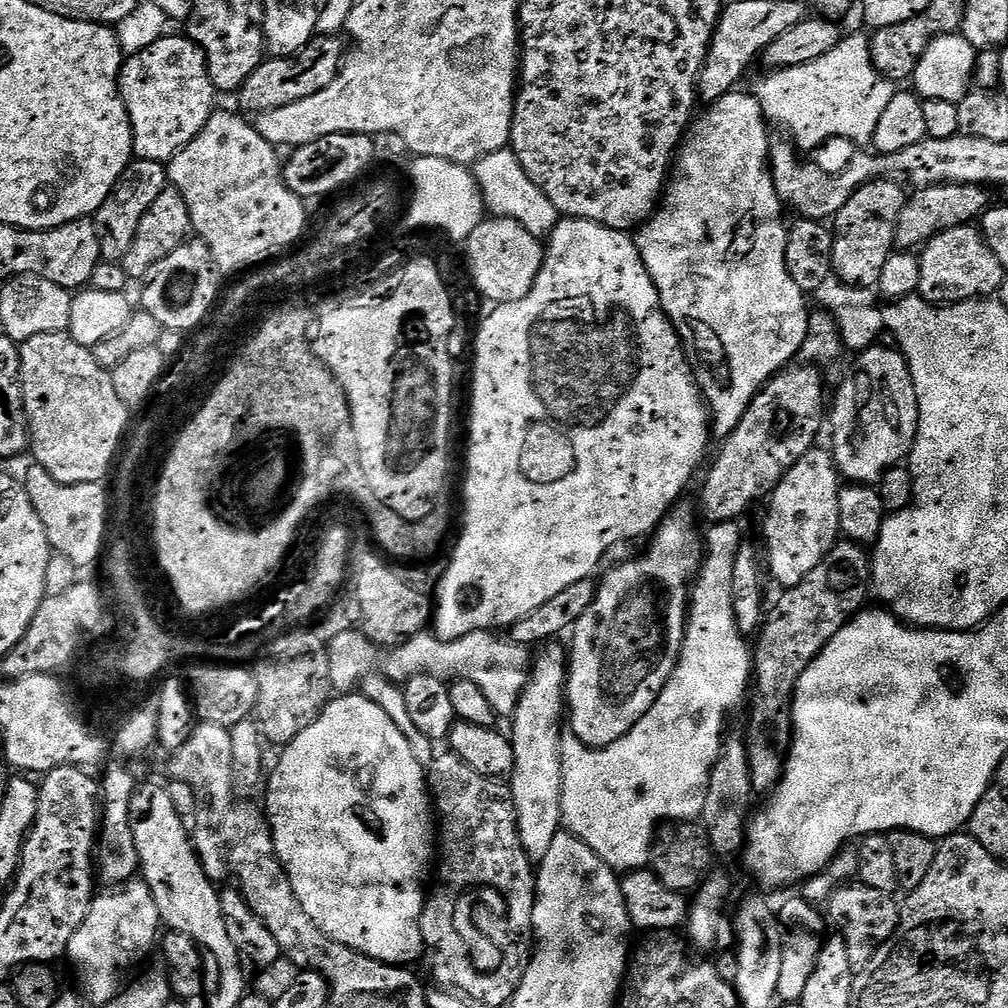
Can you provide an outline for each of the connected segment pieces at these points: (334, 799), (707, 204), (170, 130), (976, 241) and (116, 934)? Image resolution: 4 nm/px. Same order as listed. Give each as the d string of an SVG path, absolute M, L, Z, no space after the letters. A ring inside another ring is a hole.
M340 694L329 699L320 717L298 738L294 738L289 744L283 745L280 761L276 769L271 772L266 780L268 793L262 799L263 807L266 809L268 825L272 828L272 841L276 847L276 857L282 862L286 874L290 878L290 886L302 902L302 910L310 914L310 918L334 942L342 946L352 948L356 952L366 954L370 958L380 960L383 964L398 964L401 966L411 965L411 960L416 960L420 952L425 951L424 939L420 933L420 916L424 912L424 901L426 899L426 888L424 892L424 875L428 867L434 864L434 849L438 844L438 836L434 831L434 801L428 791L426 779L426 768L419 764L414 758L414 751L410 742L402 734L398 726L391 721L391 718L383 710L382 706L376 705L363 694Z
M737 90L718 98L718 102L707 105L699 113L698 119L689 127L670 169L670 179L662 193L662 203L657 207L654 215L639 229L638 247L640 257L658 290L660 308L667 314L668 320L674 326L674 330L680 339L680 345L684 347L684 355L688 357L688 365L692 368L692 377L700 387L704 403L710 409L710 428L717 437L723 438L730 435L740 425L740 419L744 417L745 410L750 402L760 391L761 387L768 383L777 372L789 367L799 357L802 342L808 337L808 317L810 307L806 301L806 293L798 286L794 286L794 278L790 278L790 270L786 270L786 238L788 228L780 217L782 205L776 187L772 181L770 167L770 139L768 140L769 121L764 119L764 111L755 95L748 96L743 90Z
M165 34L158 42L154 42L154 46L146 46L146 50L131 53L120 65L118 94L128 111L128 121L132 127L132 151L137 160L171 160L200 133L217 107L218 93L208 73L204 52L187 35L172 35Z
M963 224L954 230L940 232L923 245L920 257L920 291L928 304L947 306L963 304L965 300L992 298L1006 278L1006 269L984 240L979 227Z
M143 879L125 880L109 888L112 889L101 896L100 893L93 895L86 922L82 922L74 938L70 938L66 953L84 983L83 995L96 1006L103 1006L120 993L125 983L124 971L155 942L156 931L162 928L154 894L150 894Z

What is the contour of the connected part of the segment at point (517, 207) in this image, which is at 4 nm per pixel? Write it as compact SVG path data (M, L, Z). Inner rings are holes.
M511 147L498 150L489 156L483 156L474 165L476 185L480 187L480 193L484 196L485 209L490 210L491 215L496 218L507 218L518 222L530 234L541 238L547 237L548 233L556 226L558 213L554 202L530 182L526 170L518 162L518 158L512 153Z

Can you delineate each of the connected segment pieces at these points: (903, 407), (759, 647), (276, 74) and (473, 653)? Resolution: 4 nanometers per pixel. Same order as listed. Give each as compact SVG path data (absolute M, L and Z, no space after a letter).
M873 346L855 357L852 373L840 384L836 392L836 405L830 408L832 444L830 451L836 461L836 471L845 481L854 484L879 485L884 471L908 459L918 430L918 398L910 374L910 366L904 353L892 348Z
M844 538L832 547L822 562L818 562L818 566L814 566L814 570L810 570L810 574L806 574L806 578L802 578L802 582L798 582L798 586L784 588L776 605L767 609L766 619L754 640L751 678L754 691L746 731L754 793L771 793L784 771L784 762L792 749L792 698L798 678L806 666L814 662L826 642L869 603L871 587L869 549Z
M339 35L313 36L311 42L301 52L294 56L277 56L265 59L264 63L246 78L246 82L240 88L238 99L245 108L245 113L259 114L269 112L278 106L286 106L290 102L298 102L302 98L310 98L310 94L318 94L318 90L326 90L330 82L340 72L340 66L346 59L346 47L340 41Z
M425 630L414 634L402 644L389 647L380 660L380 668L392 680L403 682L419 672L429 672L441 678L459 678L482 686L482 694L490 698L490 706L496 708L497 717L506 718L516 710L520 692L529 678L529 649L507 639L492 640L493 633L471 632L457 640L440 640L435 631Z

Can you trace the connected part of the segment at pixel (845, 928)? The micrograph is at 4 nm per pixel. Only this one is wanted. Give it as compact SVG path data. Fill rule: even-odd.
M859 882L844 884L828 899L827 919L829 916L836 923L835 931L846 942L846 954L850 954L850 966L853 970L865 968L876 951L894 934L896 922L900 919L900 908L892 899L893 893L874 890L874 886Z

